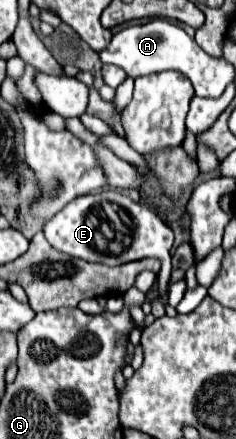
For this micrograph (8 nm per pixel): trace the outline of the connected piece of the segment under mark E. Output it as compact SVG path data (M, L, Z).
M113 190L75 198L43 226L43 234L55 250L87 262L119 266L133 260L157 258L163 266L171 264L171 228L145 204L135 202Z

